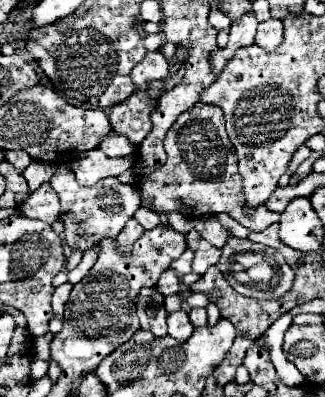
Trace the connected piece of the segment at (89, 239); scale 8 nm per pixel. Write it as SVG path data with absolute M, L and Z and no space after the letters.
M59 166L49 182L61 198L61 220L65 224L65 242L69 244L69 248L87 250L101 238L115 238L139 208L137 190L129 184L121 184L117 178L107 178L97 182L95 186L85 188L77 184L73 170Z

